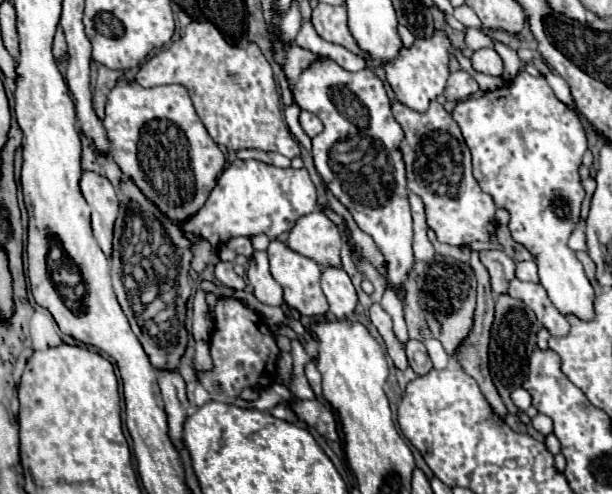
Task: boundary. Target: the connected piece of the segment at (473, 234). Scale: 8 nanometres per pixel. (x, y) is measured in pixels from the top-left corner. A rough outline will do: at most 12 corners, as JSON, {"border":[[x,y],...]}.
{"border":[[394,101],[408,189],[438,241],[492,241],[496,205],[452,115]]}

